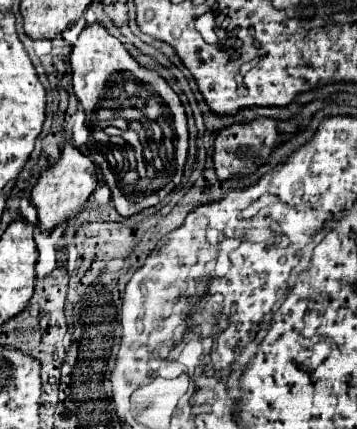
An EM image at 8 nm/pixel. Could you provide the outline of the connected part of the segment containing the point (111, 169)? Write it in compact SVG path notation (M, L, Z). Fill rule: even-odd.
M93 23L81 31L71 51L71 69L75 95L87 117L91 143L89 157L103 171L117 213L121 217L131 217L147 207L159 205L173 189L177 189L183 183L183 169L189 153L187 115L179 97L167 85L167 81L161 79L153 69L141 67L119 43L119 39L111 37L99 23ZM135 121L145 123L145 129L127 129Z

